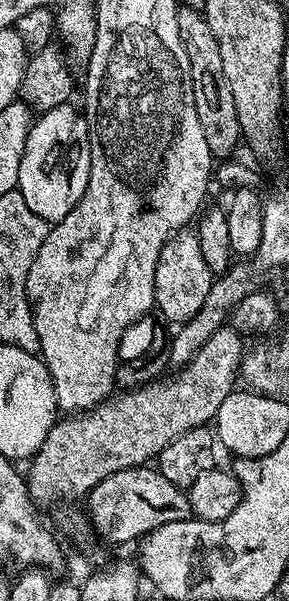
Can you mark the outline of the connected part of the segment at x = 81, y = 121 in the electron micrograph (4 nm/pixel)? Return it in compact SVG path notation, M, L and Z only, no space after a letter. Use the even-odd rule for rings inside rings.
M72 103L54 107L50 111L39 114L28 130L26 147L22 155L22 163L18 167L16 188L20 190L22 199L26 199L26 207L34 211L42 220L49 223L60 221L82 199L82 191L86 191L86 183L90 175L90 143L88 142L88 120L79 108Z

